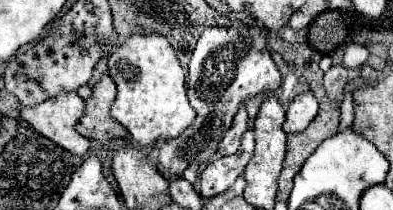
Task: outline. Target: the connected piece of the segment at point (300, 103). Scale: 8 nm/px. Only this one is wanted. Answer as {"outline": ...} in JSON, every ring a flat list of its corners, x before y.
{"outline":[[312,91,300,93,294,97,294,101,290,103,288,111,286,111,286,121,284,121,284,131,286,133,298,133,304,131,312,119,318,113,318,101,312,95]]}

